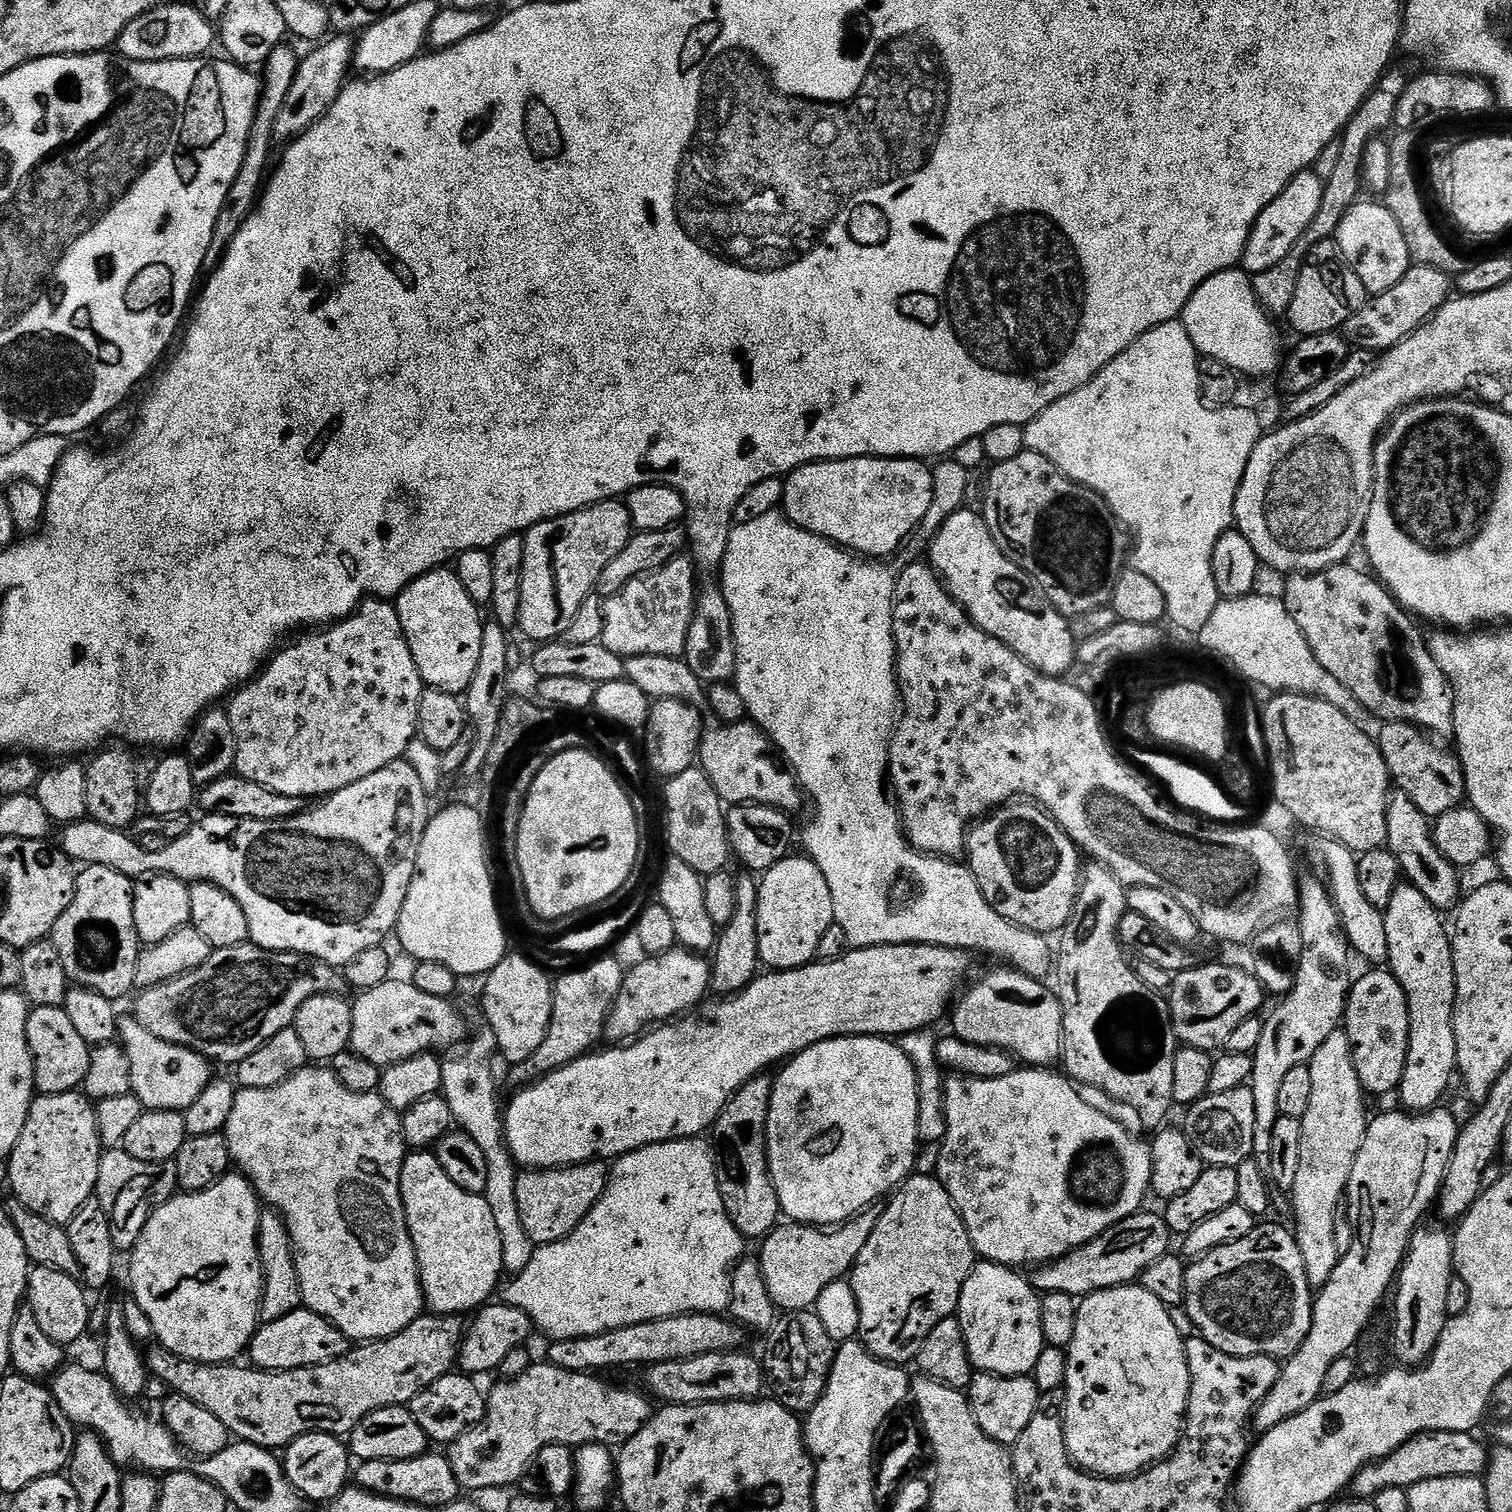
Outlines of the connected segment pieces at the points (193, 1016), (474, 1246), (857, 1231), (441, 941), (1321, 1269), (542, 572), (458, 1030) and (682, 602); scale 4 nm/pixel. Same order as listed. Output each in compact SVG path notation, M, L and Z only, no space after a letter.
M249 942L215 949L211 958L202 962L202 966L182 974L177 980L167 980L153 988L143 989L136 1000L134 1015L138 1023L155 1038L189 1048L209 1062L234 1066L242 1062L246 1054L254 1054L262 1042L270 1042L278 1030L293 1027L298 1010L306 998L327 992L340 994L345 988L343 975L324 960L297 952L267 952Z
M412 1150L405 1155L400 1175L400 1193L416 1251L425 1305L438 1316L454 1316L464 1312L472 1314L485 1307L493 1299L492 1291L501 1287L500 1276L505 1275L502 1238L498 1235L490 1202L486 1202L484 1195L479 1192L467 1192L462 1190L462 1186L454 1186L454 1182L446 1178L446 1170L438 1166L438 1158L432 1150Z
M879 1207L866 1208L857 1216L851 1216L846 1223L833 1227L831 1230L824 1226L781 1222L763 1237L759 1245L761 1248L758 1259L762 1278L766 1278L766 1290L770 1292L770 1298L776 1304L777 1309L784 1314L811 1309L818 1302L822 1290L826 1290L826 1286L841 1283L858 1262L858 1254L862 1254L870 1234L874 1234L874 1226L878 1226L880 1213Z
M455 802L429 819L418 850L416 876L410 882L406 902L402 902L402 914L394 933L395 939L400 939L401 946L413 956L413 961L438 962L458 978L487 977L509 951L504 924L496 909L496 888L488 869L488 848L484 845L484 820L480 813L479 807Z
M1343 1030L1330 1034L1330 1038L1318 1046L1307 1066L1314 1090L1310 1094L1310 1106L1299 1121L1302 1126L1302 1155L1290 1199L1292 1220L1296 1223L1296 1245L1302 1254L1306 1278L1312 1289L1319 1290L1330 1274L1334 1274L1334 1266L1338 1266L1342 1255L1342 1245L1334 1242L1334 1230L1338 1226L1336 1211L1339 1208L1341 1211L1370 1116L1364 1113L1366 1093L1354 1070L1352 1047Z
M619 499L603 500L577 512L553 520L543 520L529 528L524 536L519 631L524 631L535 642L556 642L567 637L570 622L574 622L574 614L578 614L584 599L593 595L602 570L606 570L608 563L622 554L633 535L628 505Z
M390 978L382 982L382 986L374 986L374 990L366 990L355 997L351 1051L383 1070L423 1052L435 1053L440 1050L436 1048L452 1050L465 1043L464 1020L456 1013L451 999L422 994L422 990L407 979L396 979Z
M681 554L666 562L659 572L634 578L618 594L607 597L600 635L606 650L614 650L614 654L625 658L642 654L683 657L686 634L696 609L696 576L698 569L691 555Z

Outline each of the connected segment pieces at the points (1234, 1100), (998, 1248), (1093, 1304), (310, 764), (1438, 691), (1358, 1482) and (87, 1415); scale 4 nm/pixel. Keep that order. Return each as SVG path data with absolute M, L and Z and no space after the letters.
M1245 1086L1238 1090L1226 1090L1226 1094L1209 1094L1187 1109L1188 1117L1182 1123L1182 1131L1188 1135L1188 1141L1196 1155L1204 1161L1205 1165L1226 1166L1237 1168L1241 1162L1252 1156L1254 1146L1254 1094L1251 1087Z
M1024 1066L1006 1074L1006 1078L986 1078L985 1080L973 1080L959 1074L952 1074L947 1077L949 1080L944 1084L944 1140L939 1141L940 1153L934 1175L942 1182L946 1194L950 1194L950 1202L954 1202L970 1234L970 1242L977 1257L1017 1270L1047 1264L1049 1260L1057 1260L1059 1256L1070 1254L1078 1246L1098 1238L1098 1234L1110 1230L1110 1226L1141 1211L1145 1207L1144 1195L1149 1195L1152 1186L1151 1147L1145 1141L1143 1144L1138 1137L1131 1136L1114 1117L1099 1112L1092 1104L1087 1104L1080 1097L1081 1089L1067 1075L1052 1071L1056 1070L1049 1070L1044 1066Z
M1139 1286L1107 1288L1091 1292L1079 1301L1074 1338L1066 1349L1068 1365L1062 1389L1062 1423L1068 1457L1085 1472L1110 1480L1136 1476L1166 1459L1183 1436L1190 1370L1184 1349L1185 1337L1180 1336L1174 1322L1170 1322L1168 1310L1150 1290Z
M365 599L359 609L345 620L338 620L335 624L327 625L323 630L312 630L301 636L304 637L294 641L289 648L281 647L260 669L256 677L237 688L227 701L226 711L230 718L230 726L234 726L236 739L234 772L235 775L246 778L250 782L258 782L258 786L266 786L266 790L274 790L274 794L301 798L309 798L308 796L327 798L354 782L362 782L362 778L370 778L370 774L378 774L378 770L397 763L403 757L406 746L410 746L410 742L418 736L418 706L426 685L418 674L418 666L414 666L414 658L404 637L402 622L396 613L396 605L387 599Z
M1345 562L1335 564L1332 568L1323 568L1320 572L1289 575L1282 593L1285 608L1298 624L1322 668L1338 678L1338 682L1346 686L1377 721L1413 724L1433 737L1451 737L1454 726L1451 684L1434 662L1425 639L1420 638L1420 632L1416 629L1417 621L1396 603L1395 596L1379 580L1365 572L1355 568L1352 562Z
M1420 1432L1386 1458L1366 1465L1352 1480L1350 1492L1353 1497L1371 1501L1382 1490L1410 1489L1430 1478L1483 1477L1488 1470L1489 1459L1489 1445L1484 1445L1472 1432Z
M72 1362L65 1363L64 1367L56 1373L55 1376L51 1377L50 1380L50 1391L54 1399L58 1402L58 1406L62 1410L62 1414L66 1414L66 1418L80 1430L87 1430L89 1432L95 1432L97 1436L103 1440L106 1447L108 1447L108 1453L112 1456L112 1460L115 1464L121 1466L127 1466L127 1464L133 1464L131 1467L136 1470L143 1470L149 1474L167 1474L169 1472L183 1472L185 1471L186 1464L184 1464L184 1459L186 1459L186 1453L183 1448L177 1444L174 1437L168 1433L168 1428L159 1419L151 1420L144 1412L139 1412L138 1409L132 1408L133 1406L129 1401L125 1400L123 1396L119 1396L116 1393L116 1387L110 1383L108 1377L104 1375L103 1371L97 1370L96 1372L92 1368L83 1368L80 1364L72 1364Z

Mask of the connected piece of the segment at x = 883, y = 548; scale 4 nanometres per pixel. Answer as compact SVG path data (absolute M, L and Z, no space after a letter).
M863 456L862 458L850 458L849 460L818 460L814 464L804 464L801 468L787 473L784 480L784 503L782 511L791 524L797 524L802 530L812 532L816 536L821 536L834 544L839 544L841 548L861 557L861 558L888 558L900 548L900 543L907 538L911 532L915 533L926 516L926 510L932 504L932 468L927 463L916 458L885 458L883 456Z

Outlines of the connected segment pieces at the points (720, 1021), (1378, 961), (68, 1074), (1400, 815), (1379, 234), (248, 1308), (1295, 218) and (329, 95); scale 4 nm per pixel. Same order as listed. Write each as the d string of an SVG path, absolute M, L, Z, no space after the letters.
M887 944L886 946L849 950L836 960L813 962L805 964L802 968L772 970L767 974L757 975L755 980L752 980L740 992L734 993L733 996L712 998L712 1001L709 999L707 1002L701 1003L695 1010L679 1017L675 1023L668 1022L663 1026L653 1027L651 1030L645 1031L639 1038L633 1039L623 1046L608 1046L612 1048L606 1049L605 1052L593 1050L588 1055L562 1066L557 1072L541 1075L535 1082L521 1087L517 1091L520 1093L509 1104L506 1104L502 1112L504 1141L508 1144L512 1159L521 1169L539 1170L541 1168L570 1168L573 1164L584 1163L585 1160L612 1162L647 1144L670 1142L691 1136L704 1136L715 1124L718 1114L722 1114L726 1102L730 1102L734 1093L746 1082L767 1073L771 1064L779 1065L799 1052L804 1052L810 1046L823 1040L832 1040L836 1036L900 1038L896 1036L904 1036L907 1032L916 1032L919 1028L930 1027L944 1011L944 1015L949 1011L950 1005L961 987L960 979L968 972L968 960L970 960L969 953L965 952L963 948L939 948L925 944Z
M1316 838L1316 841L1308 848L1308 856L1320 868L1328 871L1326 883L1328 892L1332 896L1334 906L1340 915L1340 926L1344 930L1344 936L1348 940L1348 947L1356 952L1364 960L1369 960L1369 965L1384 966L1388 962L1390 942L1386 942L1386 926L1384 925L1384 913L1375 908L1366 899L1366 893L1362 891L1362 885L1358 882L1358 856L1346 846L1342 846L1337 840L1331 838Z
M63 1006L32 1008L26 1022L26 1042L34 1062L36 1092L39 1095L75 1092L83 1085L86 1069L90 1066L92 1048L86 1038L78 1034L78 1029L70 1022L70 1014L66 1014Z
M1396 790L1389 795L1386 806L1386 838L1388 839L1386 847L1392 851L1394 858L1398 858L1403 879L1418 890L1422 890L1426 902L1430 902L1430 906L1434 906L1437 912L1447 914L1461 903L1461 873L1455 864L1451 864L1445 858L1442 850L1438 850L1432 837L1432 825L1433 821L1430 817L1422 814L1422 810L1418 810L1418 806L1410 802L1410 797L1406 793Z
M1384 202L1353 204L1336 228L1334 244L1340 247L1340 252L1344 255L1343 263L1352 268L1354 274L1358 274L1358 278L1362 278L1362 286L1366 286L1370 294L1385 292L1390 290L1390 286L1398 286L1406 270L1414 263L1406 246L1406 238L1402 234L1402 226Z
M226 1174L214 1186L210 1186L201 1192L185 1192L177 1194L171 1200L157 1208L152 1217L146 1222L142 1234L138 1238L136 1247L130 1253L132 1259L132 1288L130 1295L142 1306L146 1318L150 1318L150 1326L154 1326L154 1337L166 1350L178 1354L182 1358L197 1360L203 1364L226 1364L235 1361L236 1356L244 1356L252 1338L256 1334L260 1319L260 1299L264 1289L264 1275L262 1274L262 1262L258 1254L258 1226L260 1225L261 1201L258 1199L256 1189L243 1174Z
M1314 170L1303 172L1293 178L1290 186L1286 186L1286 190L1276 202L1266 206L1266 210L1262 210L1256 225L1252 227L1252 233L1244 251L1243 271L1255 274L1262 270L1270 270L1270 266L1278 266L1278 262L1282 262L1282 258L1286 258L1290 250L1294 250L1294 246L1304 237L1308 227L1324 211L1325 191L1326 181L1318 178Z
M332 34L307 57L301 59L300 66L294 76L294 86L290 86L290 94L286 94L286 102L282 102L282 110L278 110L278 119L274 122L273 141L277 145L287 146L296 137L301 136L308 128L315 126L321 118L334 106L340 89L349 79L348 71L354 68L356 44L348 34Z

